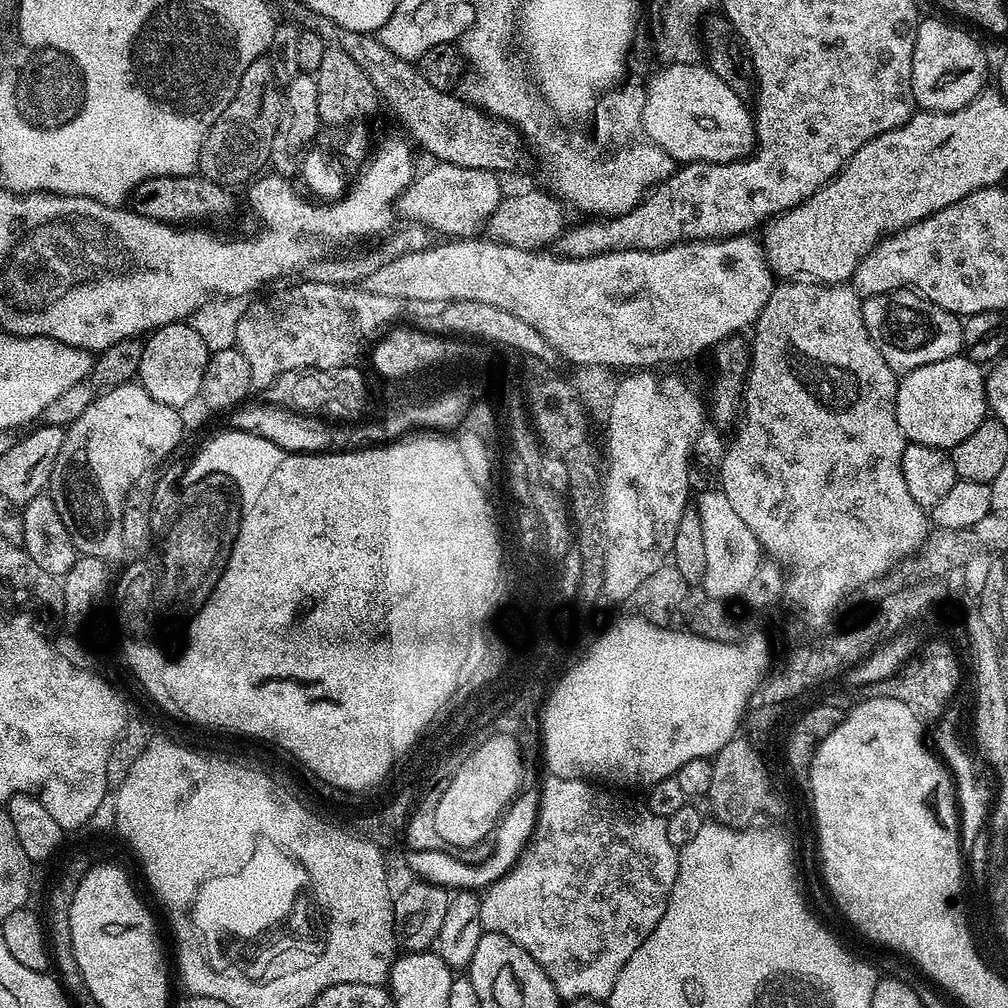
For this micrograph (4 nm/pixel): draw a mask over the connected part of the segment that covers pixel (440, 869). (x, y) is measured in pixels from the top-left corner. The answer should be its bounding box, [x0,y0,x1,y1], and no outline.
[405,787,540,890]

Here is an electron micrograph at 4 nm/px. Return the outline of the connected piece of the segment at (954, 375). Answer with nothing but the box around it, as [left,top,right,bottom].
[896,354,989,450]

